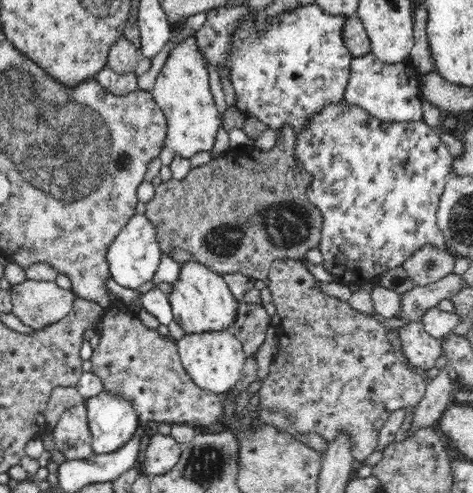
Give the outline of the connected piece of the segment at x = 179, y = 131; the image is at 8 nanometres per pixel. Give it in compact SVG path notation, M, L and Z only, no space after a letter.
M188 17L179 19L178 24L182 26L177 29L173 28L175 25L172 26L171 33L178 31L183 38L169 51L168 59L156 77L151 93L167 121L165 146L176 156L189 159L196 152L212 150L216 132L221 127L221 114L216 109L216 103L210 91L208 71L196 41L196 30L190 34L183 32L186 20Z

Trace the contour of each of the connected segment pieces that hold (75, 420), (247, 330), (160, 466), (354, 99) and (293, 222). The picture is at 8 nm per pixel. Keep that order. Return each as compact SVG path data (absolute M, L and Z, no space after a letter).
M85 403L65 410L52 429L55 448L70 459L88 459L94 456Z
M244 302L238 305L236 320L230 330L243 344L247 357L255 356L258 352L260 344L264 342L266 330L271 326L270 320L264 306Z
M156 433L144 452L141 473L154 477L168 474L178 464L181 454L181 444L171 434Z
M370 52L362 57L354 57L350 62L350 74L343 100L356 104L384 122L422 121L421 76L410 60L388 64L378 60Z
M285 125L277 131L278 140L270 152L260 154L258 166L252 164L252 170L260 178L250 180L250 172L242 172L242 168L232 156L212 158L206 164L190 168L183 179L163 181L155 187L153 198L145 204L144 216L154 225L162 253L170 253L172 248L182 248L200 264L207 266L216 274L224 276L230 273L240 273L248 278L266 282L271 264L276 260L303 260L307 252L320 242L322 230L322 215L312 205L306 195L312 175L294 167L294 144L296 132L290 125Z

